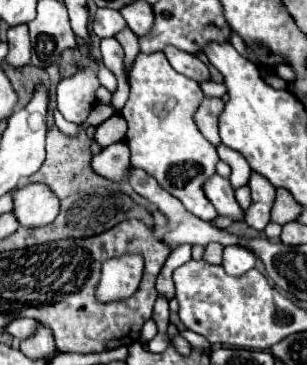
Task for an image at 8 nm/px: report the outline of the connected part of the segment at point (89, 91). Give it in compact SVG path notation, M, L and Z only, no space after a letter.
M86 65L84 71L74 73L68 79L62 79L56 87L56 105L58 111L68 119L70 123L84 123L90 109L96 105L96 89L100 87L98 79L94 79L94 71L88 71Z

